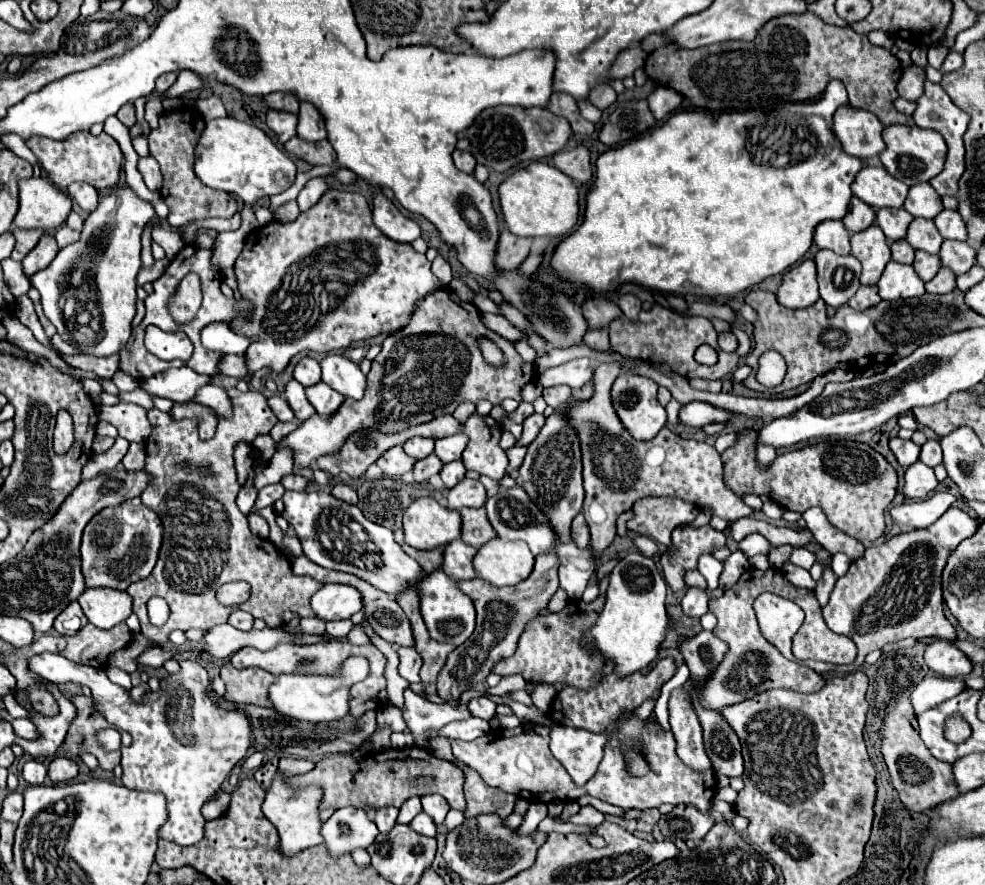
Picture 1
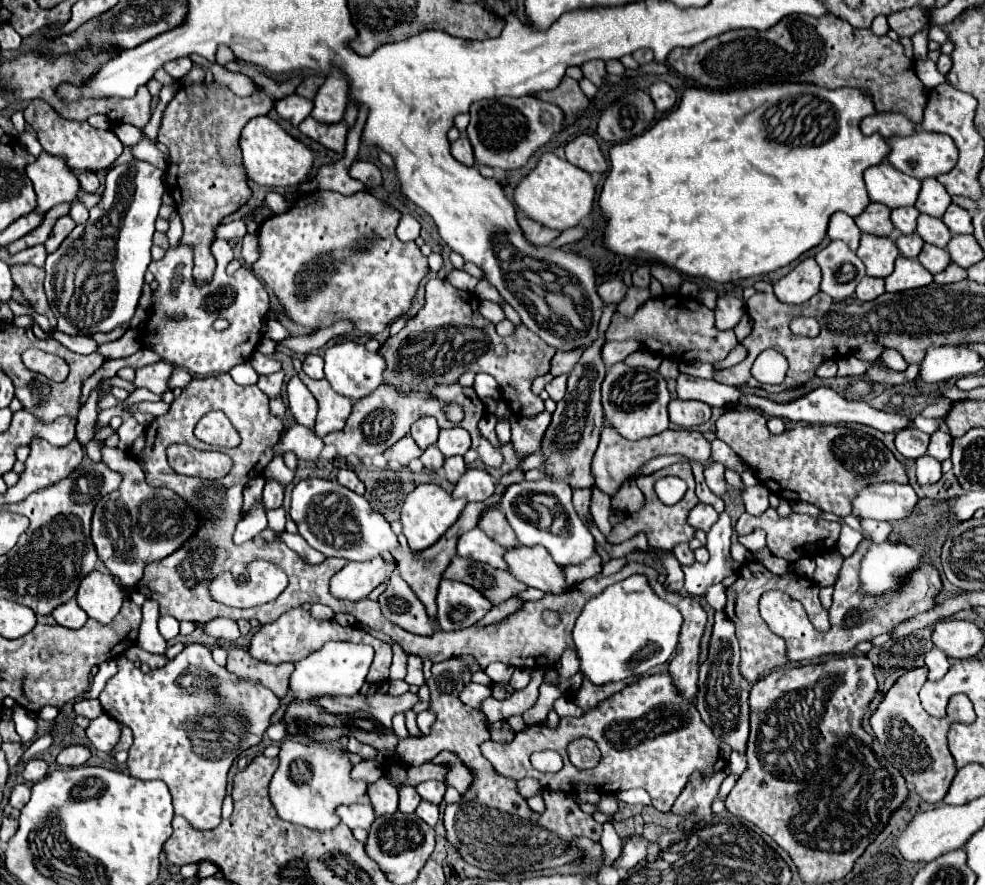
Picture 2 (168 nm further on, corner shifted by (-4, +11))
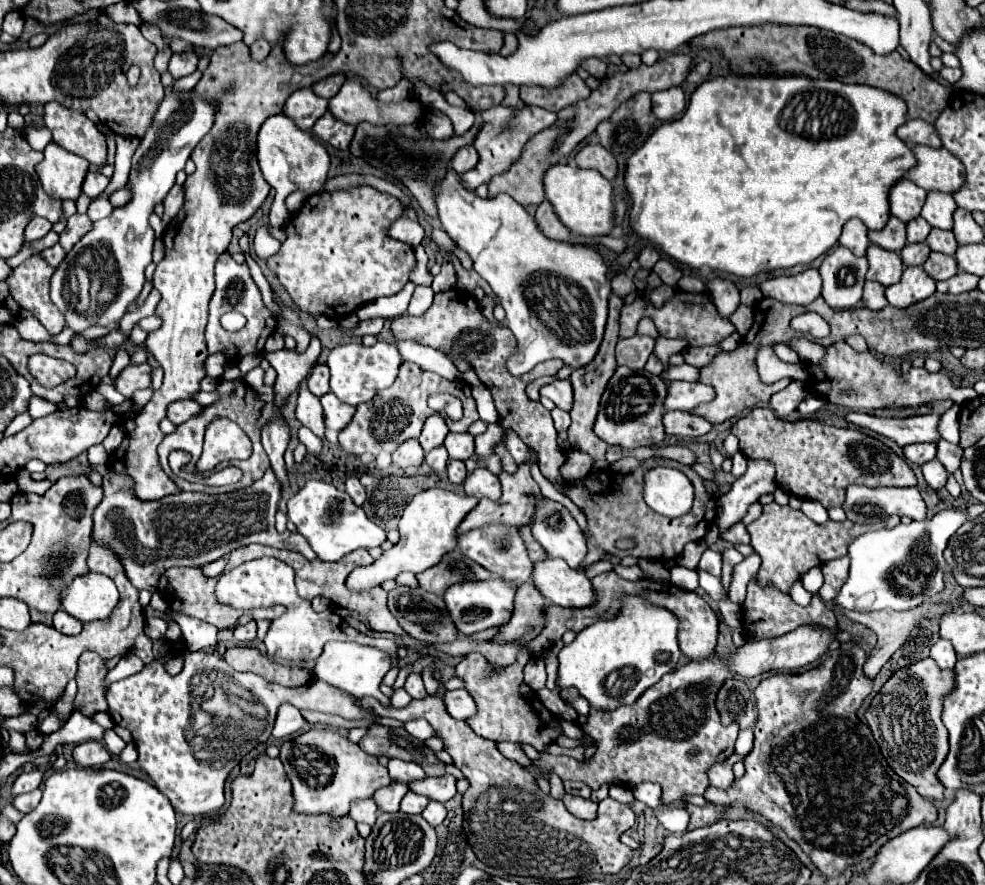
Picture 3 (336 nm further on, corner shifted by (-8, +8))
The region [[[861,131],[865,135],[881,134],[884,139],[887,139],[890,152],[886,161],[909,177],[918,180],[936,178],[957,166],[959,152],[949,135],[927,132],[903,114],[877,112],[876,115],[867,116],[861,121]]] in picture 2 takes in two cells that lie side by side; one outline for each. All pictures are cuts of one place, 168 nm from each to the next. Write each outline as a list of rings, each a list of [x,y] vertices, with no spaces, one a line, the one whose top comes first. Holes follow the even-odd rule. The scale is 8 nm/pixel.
[[[877,112],[876,115],[867,116],[861,121],[861,131],[865,135],[877,133],[887,140],[890,137],[914,135],[917,128],[919,125],[907,116],[895,112]]]
[[[919,127],[914,135],[890,137],[887,144],[890,146],[890,152],[886,161],[901,173],[918,180],[936,178],[957,166],[959,152],[949,135],[927,132]]]

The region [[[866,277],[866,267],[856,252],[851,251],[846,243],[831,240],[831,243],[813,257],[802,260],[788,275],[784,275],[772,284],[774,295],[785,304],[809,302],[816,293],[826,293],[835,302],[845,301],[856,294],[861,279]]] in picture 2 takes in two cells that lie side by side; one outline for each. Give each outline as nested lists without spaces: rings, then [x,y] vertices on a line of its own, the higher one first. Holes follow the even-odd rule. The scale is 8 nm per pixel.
[[[831,240],[831,243],[814,257],[821,268],[822,278],[820,292],[829,295],[835,302],[845,301],[856,294],[856,288],[863,277],[866,277],[866,267],[856,252],[851,251],[846,243]]]
[[[807,257],[788,275],[784,275],[772,284],[774,295],[785,304],[809,302],[813,295],[820,293],[821,268],[817,260]]]

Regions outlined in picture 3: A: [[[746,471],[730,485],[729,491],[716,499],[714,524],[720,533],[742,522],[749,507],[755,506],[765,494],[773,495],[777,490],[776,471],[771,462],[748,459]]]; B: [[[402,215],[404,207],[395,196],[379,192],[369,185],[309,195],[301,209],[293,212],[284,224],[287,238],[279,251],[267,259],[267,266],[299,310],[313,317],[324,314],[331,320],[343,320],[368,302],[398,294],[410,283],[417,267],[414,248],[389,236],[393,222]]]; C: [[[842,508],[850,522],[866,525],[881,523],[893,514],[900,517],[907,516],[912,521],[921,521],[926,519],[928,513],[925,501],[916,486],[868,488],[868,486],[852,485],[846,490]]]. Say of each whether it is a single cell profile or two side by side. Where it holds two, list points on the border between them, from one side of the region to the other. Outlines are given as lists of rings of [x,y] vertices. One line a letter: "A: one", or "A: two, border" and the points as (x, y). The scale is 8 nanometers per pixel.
A: one
B: one
C: one

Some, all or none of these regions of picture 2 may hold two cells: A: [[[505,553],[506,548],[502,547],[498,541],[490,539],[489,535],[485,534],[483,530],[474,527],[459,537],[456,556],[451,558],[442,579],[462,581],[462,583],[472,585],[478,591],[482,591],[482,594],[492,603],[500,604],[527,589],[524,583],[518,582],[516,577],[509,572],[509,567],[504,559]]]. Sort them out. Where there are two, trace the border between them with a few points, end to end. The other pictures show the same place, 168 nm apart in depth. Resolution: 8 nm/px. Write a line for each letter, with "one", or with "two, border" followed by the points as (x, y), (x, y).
A: two, border (456, 556), (471, 558), (474, 561), (480, 561), (501, 570), (508, 570)

